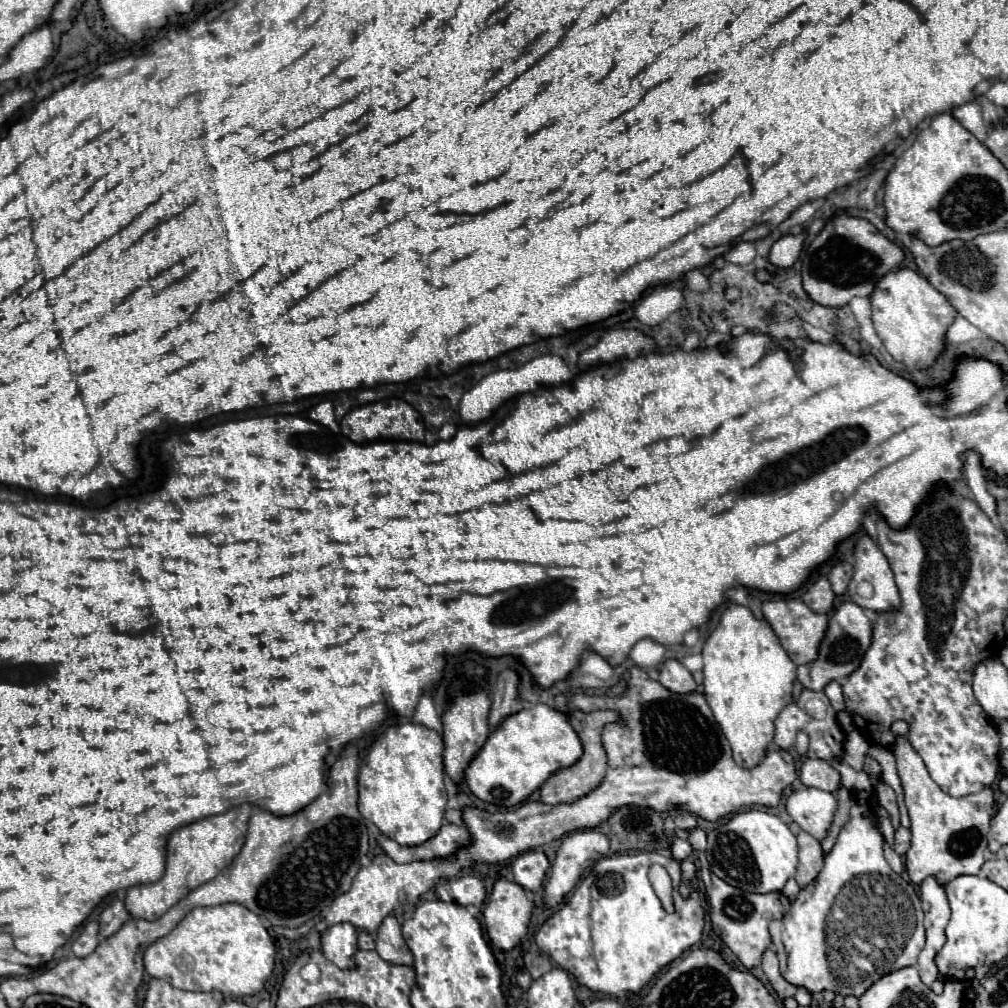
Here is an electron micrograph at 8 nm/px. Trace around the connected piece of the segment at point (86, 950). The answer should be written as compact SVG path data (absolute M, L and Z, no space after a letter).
M88 921L82 929L82 933L78 935L78 939L72 943L72 953L74 957L86 957L90 955L96 947L98 947L98 923L96 921Z

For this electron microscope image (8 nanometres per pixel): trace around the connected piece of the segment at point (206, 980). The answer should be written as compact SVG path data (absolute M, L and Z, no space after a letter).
M226 903L216 907L192 909L172 933L158 939L146 949L144 967L152 977L166 979L176 989L220 991L224 997L246 997L246 995L256 995L258 991L264 989L264 983L274 969L274 957L276 957L276 947L262 921L252 911L246 911L246 907L238 903Z

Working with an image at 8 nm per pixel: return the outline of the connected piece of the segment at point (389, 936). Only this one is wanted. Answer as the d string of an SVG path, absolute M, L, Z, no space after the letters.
M386 917L376 933L376 951L390 965L408 965L412 967L414 957L406 947L396 917Z

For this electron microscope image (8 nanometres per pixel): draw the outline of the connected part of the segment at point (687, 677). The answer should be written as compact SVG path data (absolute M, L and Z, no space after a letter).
M664 661L662 669L660 669L660 683L672 691L672 693L694 693L696 691L696 683L694 677L688 669L684 669L684 665L680 661Z

